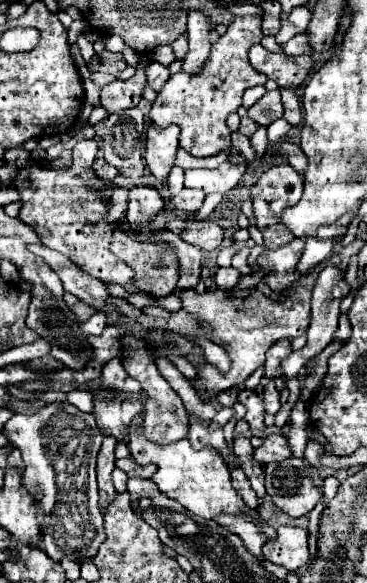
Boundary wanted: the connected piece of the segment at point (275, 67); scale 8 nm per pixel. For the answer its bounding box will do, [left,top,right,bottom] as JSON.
[250,45,312,89]

